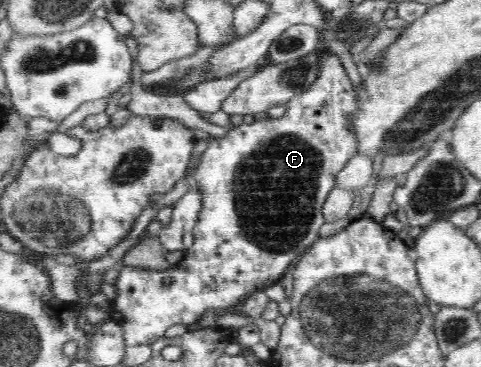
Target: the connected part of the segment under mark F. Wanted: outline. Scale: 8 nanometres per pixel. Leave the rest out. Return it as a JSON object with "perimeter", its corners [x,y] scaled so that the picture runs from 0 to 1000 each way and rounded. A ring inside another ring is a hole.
{"perimeter":[[[680,150],[667,166],[667,199],[663,199],[655,226],[638,251],[609,264],[597,283],[597,305],[582,322],[557,322],[553,327],[536,327],[532,322],[526,335],[484,346],[468,373],[449,376],[435,390],[430,406],[414,431],[416,441],[401,471],[401,501],[414,512],[414,520],[420,520],[420,567],[410,608],[399,624],[399,638],[403,640],[401,668],[389,684],[380,681],[383,700],[370,719],[351,725],[343,738],[258,722],[239,766],[237,777],[243,804],[233,817],[227,853],[231,872],[254,894],[260,940],[279,946],[299,935],[316,937],[326,921],[337,921],[360,886],[393,888],[407,880],[407,875],[414,877],[422,856],[432,845],[445,845],[447,856],[455,858],[468,856],[491,831],[501,831],[514,807],[528,796],[545,796],[551,785],[582,768],[584,755],[607,733],[617,706],[663,649],[663,624],[678,605],[669,583],[672,556],[696,504],[705,466],[717,455],[717,447],[730,428],[740,422],[744,384],[736,357],[728,351],[723,330],[736,311],[742,289],[742,251],[738,251],[738,237],[713,188],[705,155]]]}

